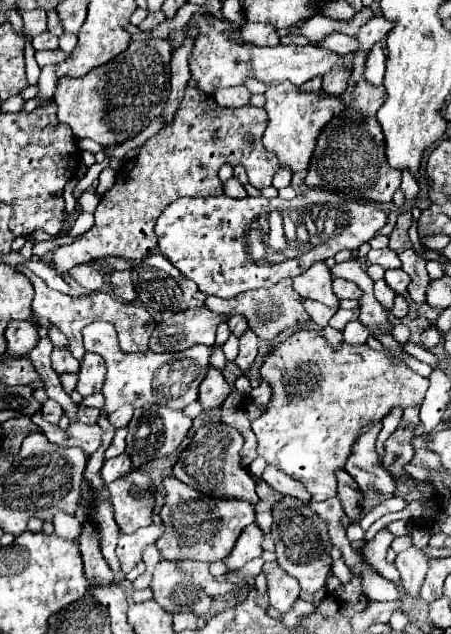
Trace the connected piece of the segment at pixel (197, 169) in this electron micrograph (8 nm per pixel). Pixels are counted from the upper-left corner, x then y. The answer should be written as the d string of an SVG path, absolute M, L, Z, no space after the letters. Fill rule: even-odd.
M186 87L186 95L184 101L180 103L178 115L174 119L174 123L170 127L164 127L156 137L152 137L134 159L130 159L128 163L124 163L118 169L116 175L116 183L110 191L106 191L100 197L100 205L94 213L94 227L90 231L86 231L84 235L80 235L74 243L70 245L62 245L54 251L54 265L58 273L66 273L72 267L80 265L80 263L88 263L94 259L102 259L106 255L116 255L128 261L140 261L148 255L154 253L154 249L158 247L156 241L156 233L154 233L154 225L156 219L160 217L162 209L166 209L166 205L170 205L172 201L176 201L178 197L218 197L222 195L222 181L218 179L218 169L228 163L228 165L244 165L248 169L248 179L256 189L264 189L272 185L272 177L276 175L276 171L280 169L278 159L268 153L262 145L262 133L266 129L266 111L252 107L252 105L244 105L238 109L230 109L230 107L220 107L210 95L202 93L196 87ZM250 135L254 139L254 143L246 143L244 137Z

